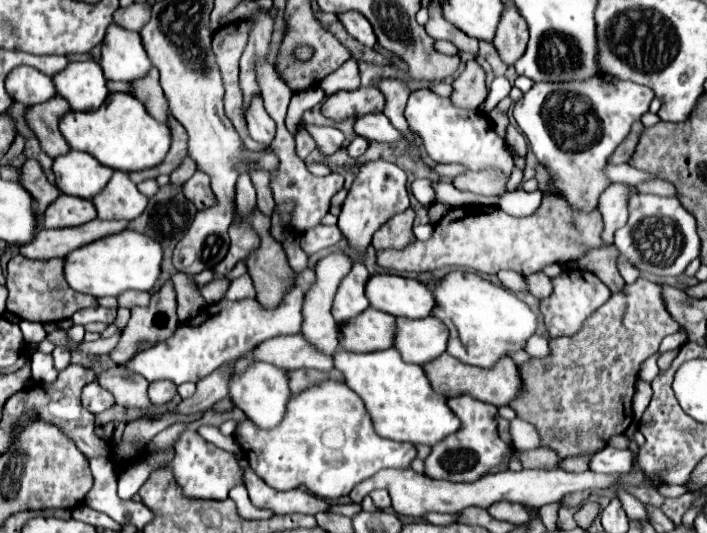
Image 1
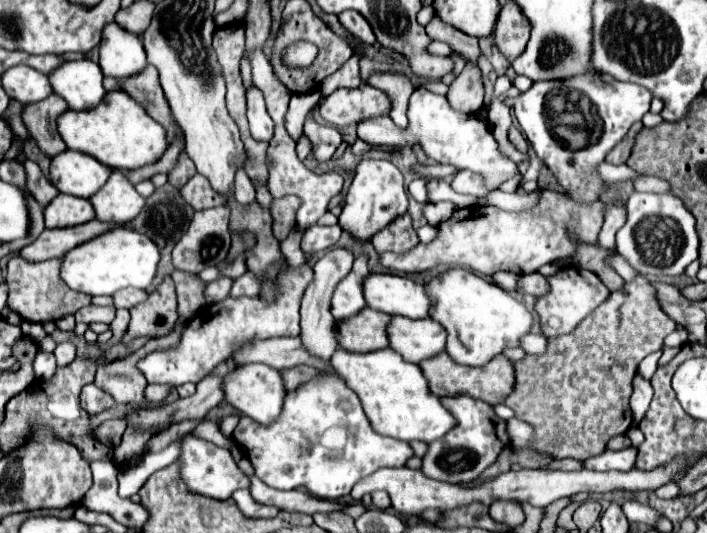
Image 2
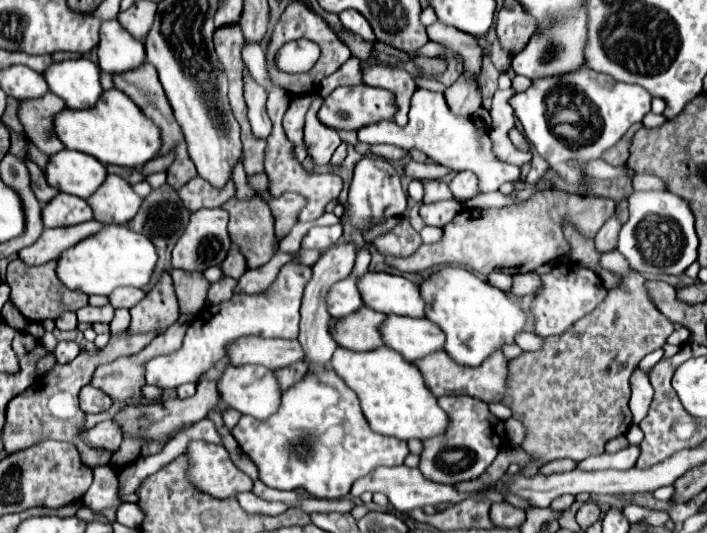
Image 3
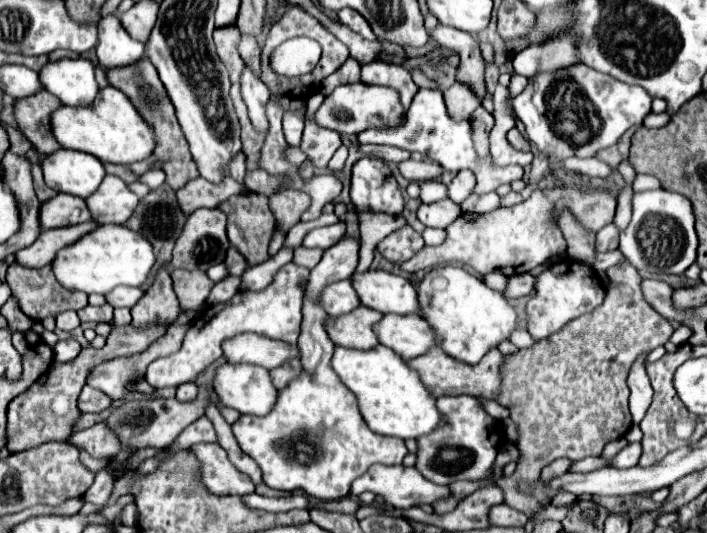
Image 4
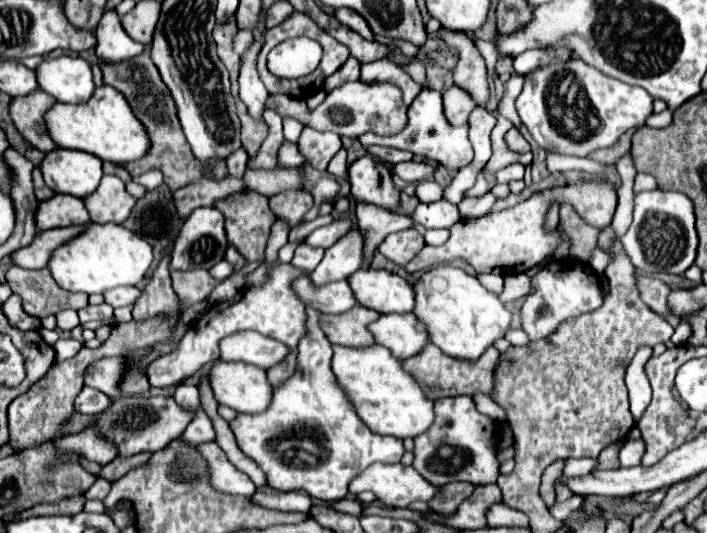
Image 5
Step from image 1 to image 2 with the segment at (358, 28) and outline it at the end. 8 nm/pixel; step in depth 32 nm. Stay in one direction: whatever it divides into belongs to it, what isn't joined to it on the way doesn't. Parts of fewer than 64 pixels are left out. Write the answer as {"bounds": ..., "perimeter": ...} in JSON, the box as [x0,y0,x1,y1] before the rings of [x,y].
{"bounds":[338,10,376,46],"perimeter":[[[356,10],[342,12],[338,18],[340,18],[342,26],[344,26],[344,28],[354,36],[354,38],[358,38],[362,44],[372,46],[372,44],[376,42],[376,36],[374,36],[370,24],[368,24],[368,22],[364,20],[364,16],[360,16]]]}

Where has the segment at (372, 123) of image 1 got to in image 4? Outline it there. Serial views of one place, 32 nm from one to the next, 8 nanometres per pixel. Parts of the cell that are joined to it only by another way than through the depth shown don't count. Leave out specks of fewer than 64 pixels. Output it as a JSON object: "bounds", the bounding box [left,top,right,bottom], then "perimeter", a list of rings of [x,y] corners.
{"bounds":[358,90,522,195],"perimeter":[[[418,90],[412,100],[412,106],[408,110],[408,122],[404,126],[400,126],[400,128],[368,128],[358,134],[358,142],[360,144],[390,144],[390,146],[398,146],[408,152],[420,152],[452,172],[460,172],[464,168],[474,170],[477,179],[474,192],[478,195],[492,192],[500,184],[506,184],[506,182],[510,184],[510,182],[522,178],[522,166],[496,166],[492,162],[490,154],[486,158],[478,156],[478,152],[474,148],[474,140],[472,140],[472,124],[468,120],[462,122],[462,120],[452,120],[452,116],[448,116],[448,110],[446,110],[440,90]]]}

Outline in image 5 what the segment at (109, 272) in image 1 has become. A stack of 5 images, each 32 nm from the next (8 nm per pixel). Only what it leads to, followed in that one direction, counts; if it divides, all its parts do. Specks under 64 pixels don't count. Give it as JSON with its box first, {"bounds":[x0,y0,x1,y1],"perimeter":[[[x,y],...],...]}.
{"bounds":[48,224,152,294],"perimeter":[[[92,224],[76,240],[54,250],[48,268],[54,280],[68,292],[102,294],[116,286],[136,286],[152,266],[152,248],[136,232],[116,224]]]}

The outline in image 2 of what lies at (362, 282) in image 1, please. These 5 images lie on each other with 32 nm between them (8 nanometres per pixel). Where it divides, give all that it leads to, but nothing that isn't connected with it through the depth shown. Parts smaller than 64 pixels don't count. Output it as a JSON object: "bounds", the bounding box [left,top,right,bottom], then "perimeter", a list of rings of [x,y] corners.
{"bounds":[332,254,368,322],"perimeter":[[[360,254],[354,260],[354,268],[350,270],[350,274],[336,286],[334,296],[332,296],[332,316],[336,322],[342,322],[350,316],[356,316],[356,312],[360,312],[362,308],[366,308],[366,300],[364,300],[364,292],[362,292],[362,282],[368,276],[368,268],[366,268],[366,254]]]}

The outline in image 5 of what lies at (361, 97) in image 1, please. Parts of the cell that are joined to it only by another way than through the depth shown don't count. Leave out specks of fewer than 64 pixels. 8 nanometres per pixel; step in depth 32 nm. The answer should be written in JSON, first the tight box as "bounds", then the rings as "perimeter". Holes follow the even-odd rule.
{"bounds":[266,82,406,138],"perimeter":[[[346,82],[332,90],[312,114],[306,108],[306,102],[290,98],[286,94],[274,94],[266,102],[268,108],[276,108],[282,116],[294,116],[302,124],[308,124],[316,130],[330,130],[340,136],[358,138],[364,132],[376,134],[396,134],[406,126],[406,106],[402,102],[402,92],[392,84],[364,84],[364,82]],[[344,94],[354,94],[354,102],[346,100]]]}

